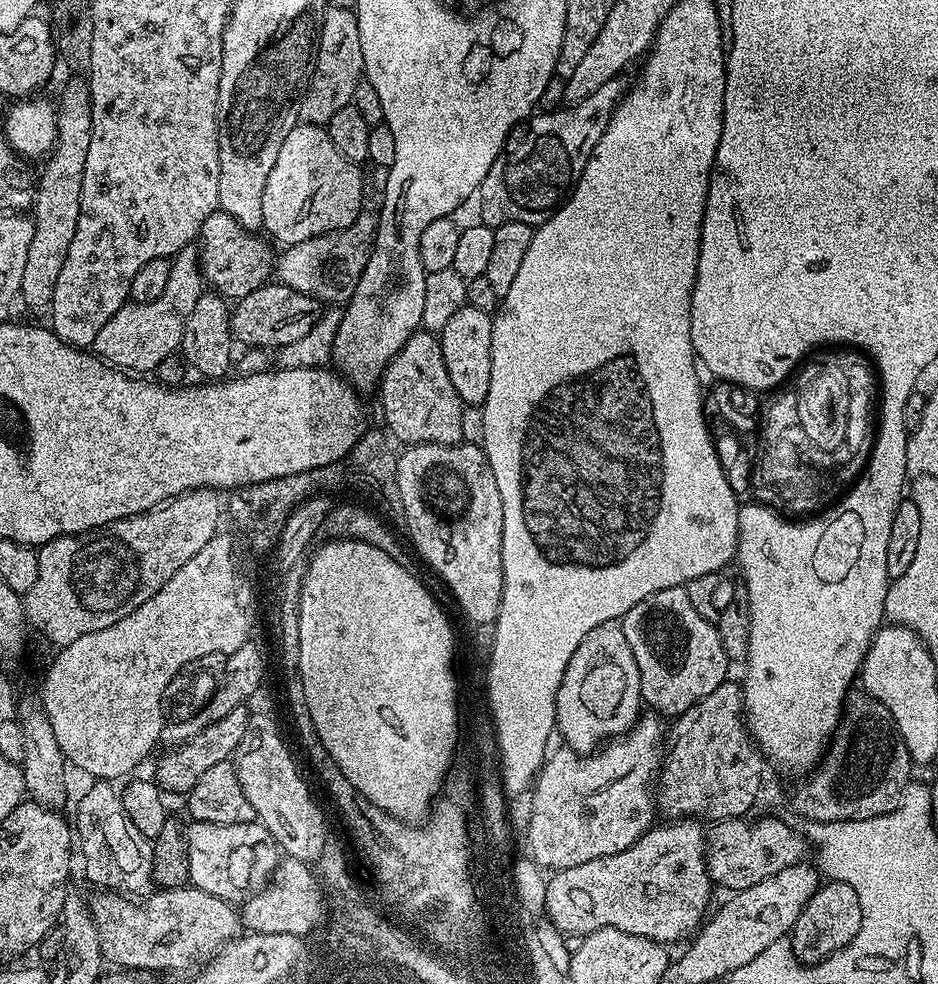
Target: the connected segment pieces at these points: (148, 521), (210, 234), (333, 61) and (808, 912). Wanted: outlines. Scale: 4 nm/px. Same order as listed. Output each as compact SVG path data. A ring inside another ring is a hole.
M195 488L148 512L39 545L38 578L22 596L25 620L55 646L122 622L142 602L154 598L206 542L218 535L220 512L222 516L220 496L214 488Z
M219 210L212 212L202 222L198 237L198 263L207 287L229 302L246 298L254 290L269 283L274 272L274 252L268 249L269 241L263 235L244 228L230 214Z
M329 7L320 21L320 34L314 53L314 67L300 100L300 120L306 124L327 126L338 110L351 104L354 86L364 76L362 42L358 38L358 22L355 11L348 8Z
M840 880L825 883L802 914L798 914L798 922L794 922L790 933L792 953L809 966L818 964L824 957L846 947L854 934L858 934L858 926L862 926L862 906L858 902L858 894L854 894L854 886Z

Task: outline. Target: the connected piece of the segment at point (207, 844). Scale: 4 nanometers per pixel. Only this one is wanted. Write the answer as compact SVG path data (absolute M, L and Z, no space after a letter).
M192 822L189 825L186 839L191 887L201 888L206 894L214 894L229 902L243 902L268 887L278 868L278 845L264 824Z

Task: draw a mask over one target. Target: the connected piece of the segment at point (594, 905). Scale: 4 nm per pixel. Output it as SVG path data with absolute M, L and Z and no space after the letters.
M676 818L671 822L660 823L642 833L634 846L618 854L594 858L590 862L582 862L582 866L570 866L555 873L547 881L548 889L542 903L543 911L548 911L550 924L560 933L575 938L583 938L603 927L614 927L626 934L655 940L663 946L671 946L687 932L695 933L705 919L704 911L714 891L712 879L708 877L706 832L692 818Z

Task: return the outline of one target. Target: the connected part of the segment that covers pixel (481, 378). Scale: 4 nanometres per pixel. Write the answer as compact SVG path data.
M465 304L438 333L442 358L446 358L446 374L450 374L450 382L454 382L454 390L458 390L458 398L465 406L483 405L486 394L490 394L492 322L489 313Z

